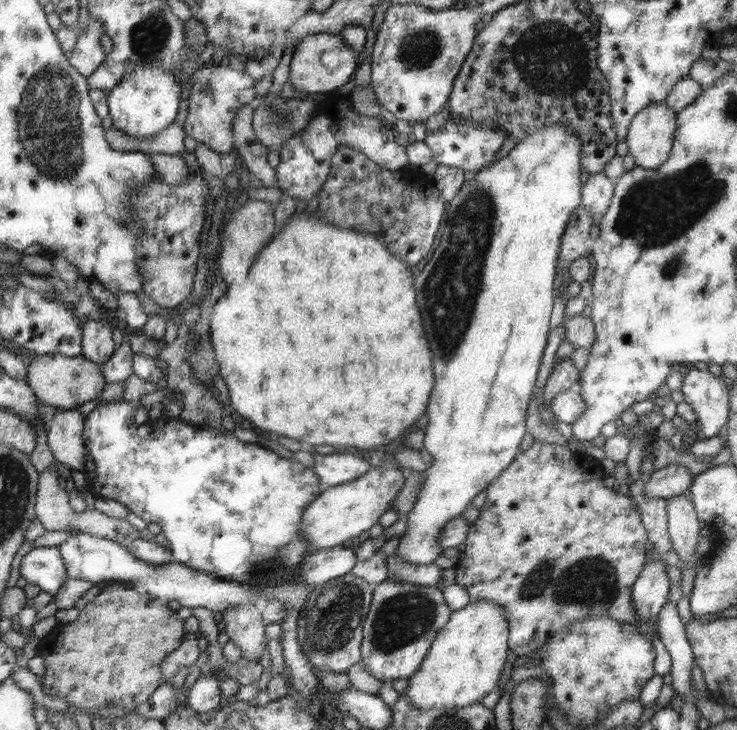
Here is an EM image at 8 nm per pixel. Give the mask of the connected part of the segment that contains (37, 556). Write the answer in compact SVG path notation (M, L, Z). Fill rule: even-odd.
M58 547L32 548L22 560L20 575L52 596L59 593L69 581L68 568Z

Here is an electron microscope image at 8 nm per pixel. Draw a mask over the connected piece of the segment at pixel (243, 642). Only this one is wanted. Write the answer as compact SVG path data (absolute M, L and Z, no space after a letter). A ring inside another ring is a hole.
M255 604L230 606L219 617L224 620L224 630L234 644L241 648L242 659L258 660L266 639L266 623Z

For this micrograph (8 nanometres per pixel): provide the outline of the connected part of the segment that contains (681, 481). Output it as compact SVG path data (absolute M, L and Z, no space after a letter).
M672 462L668 466L655 470L644 483L646 498L671 498L688 494L693 474L680 462Z

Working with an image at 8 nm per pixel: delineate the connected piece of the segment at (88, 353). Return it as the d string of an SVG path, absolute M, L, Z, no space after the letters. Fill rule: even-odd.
M83 318L82 324L84 328L84 352L82 355L84 358L102 365L103 362L110 360L117 350L112 339L113 318L98 322Z

